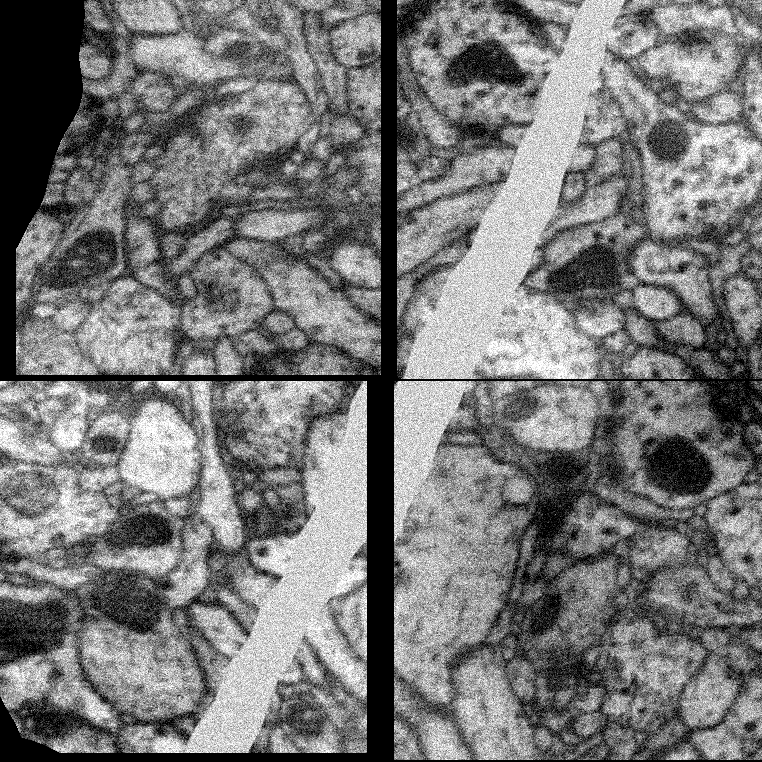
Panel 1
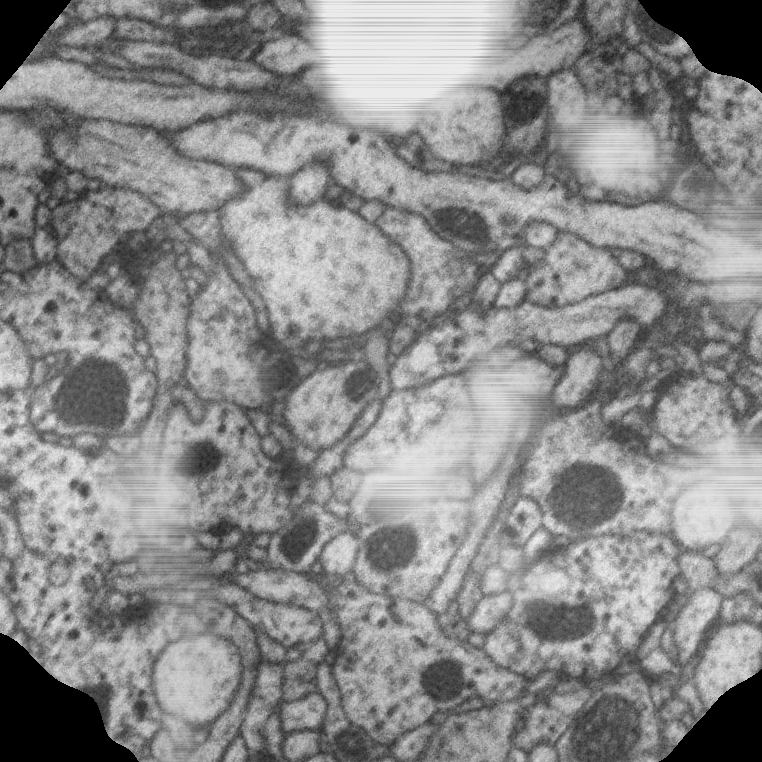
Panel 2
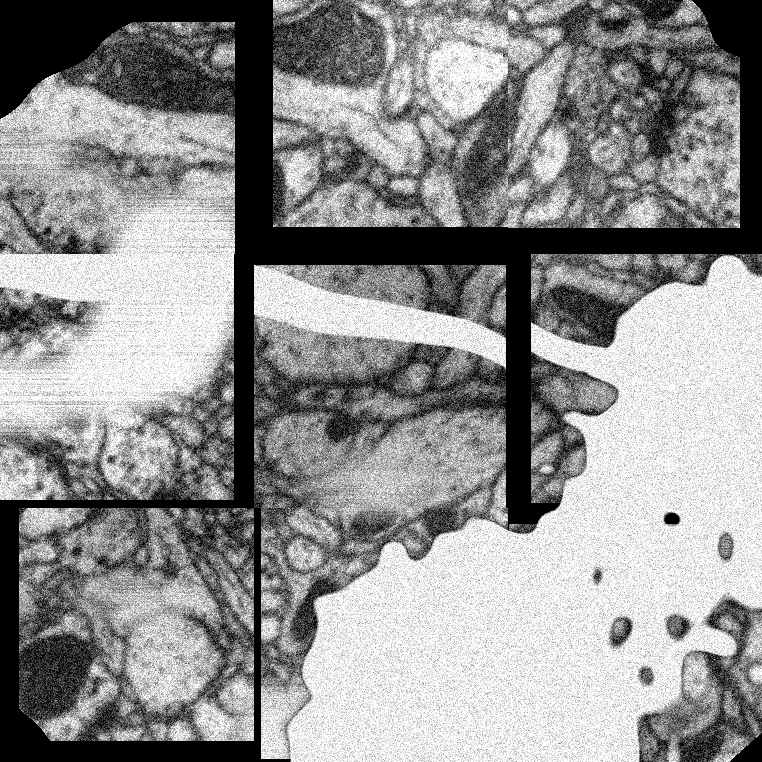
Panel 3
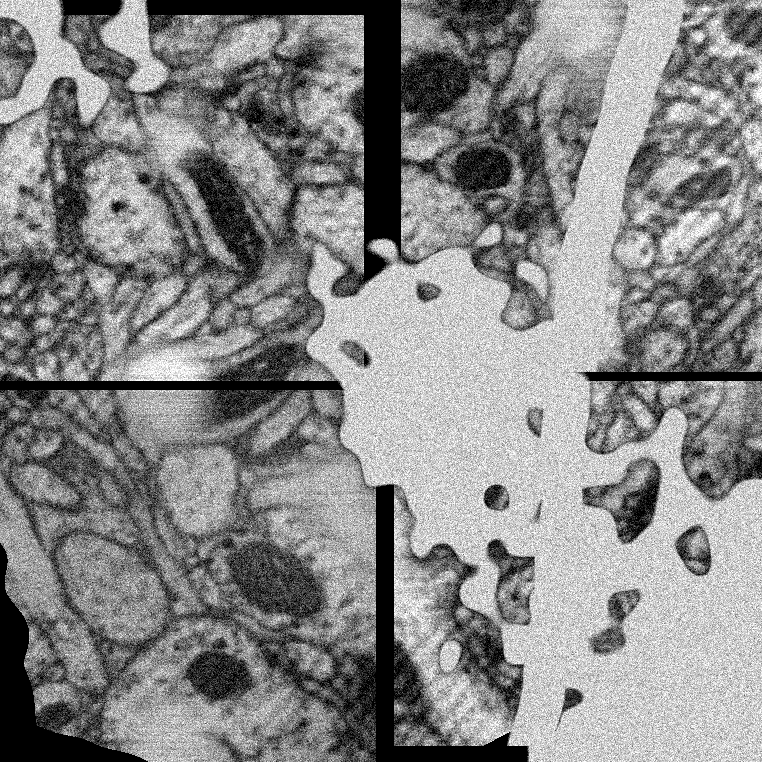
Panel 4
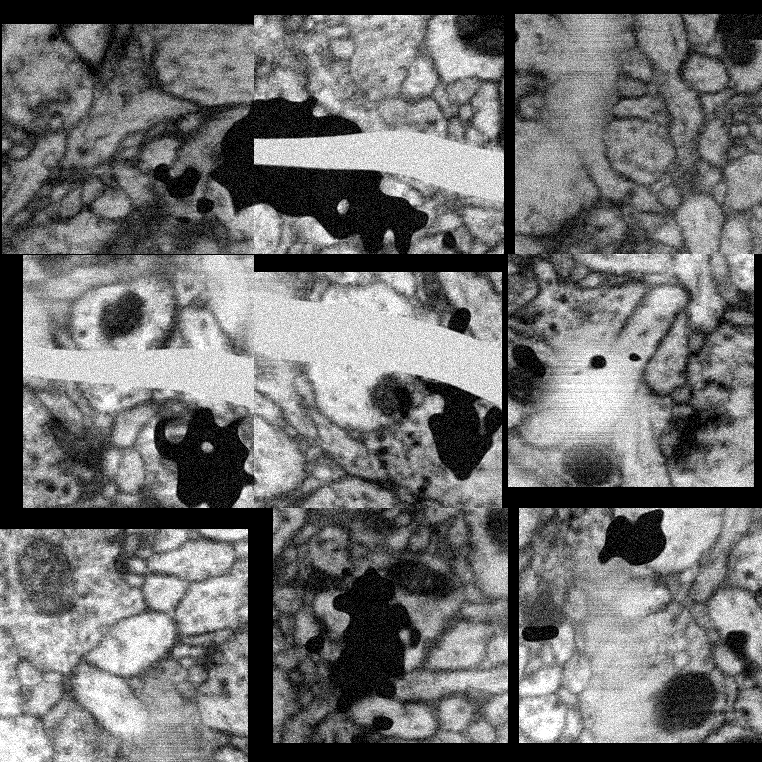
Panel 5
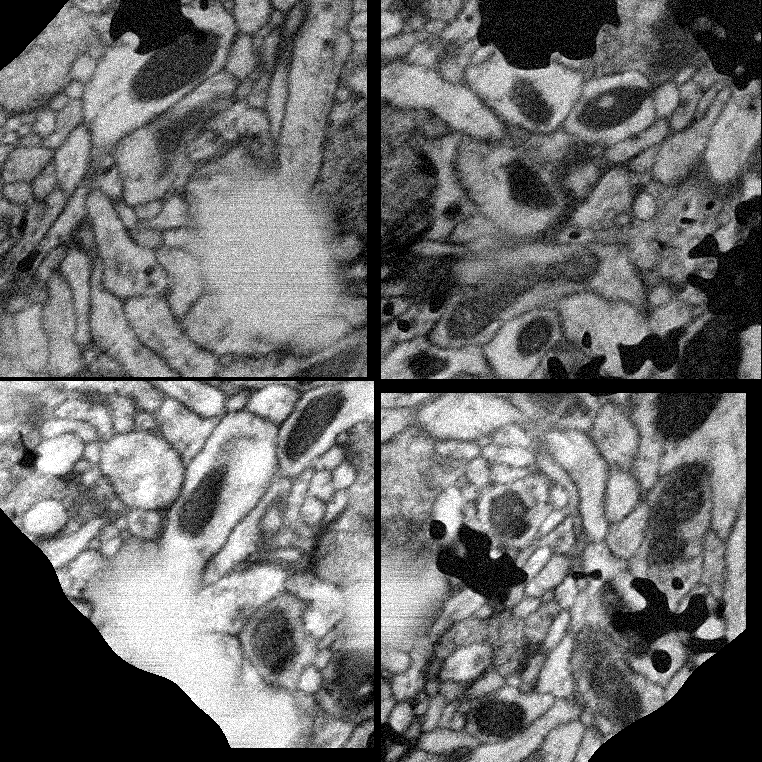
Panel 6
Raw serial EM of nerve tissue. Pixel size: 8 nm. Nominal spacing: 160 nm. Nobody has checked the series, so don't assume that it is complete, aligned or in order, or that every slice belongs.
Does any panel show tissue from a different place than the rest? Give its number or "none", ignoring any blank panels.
6

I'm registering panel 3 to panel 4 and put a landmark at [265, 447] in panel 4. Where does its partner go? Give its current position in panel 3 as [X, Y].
[420, 142]

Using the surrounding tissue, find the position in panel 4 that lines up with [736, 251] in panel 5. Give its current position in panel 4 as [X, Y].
[636, 426]

